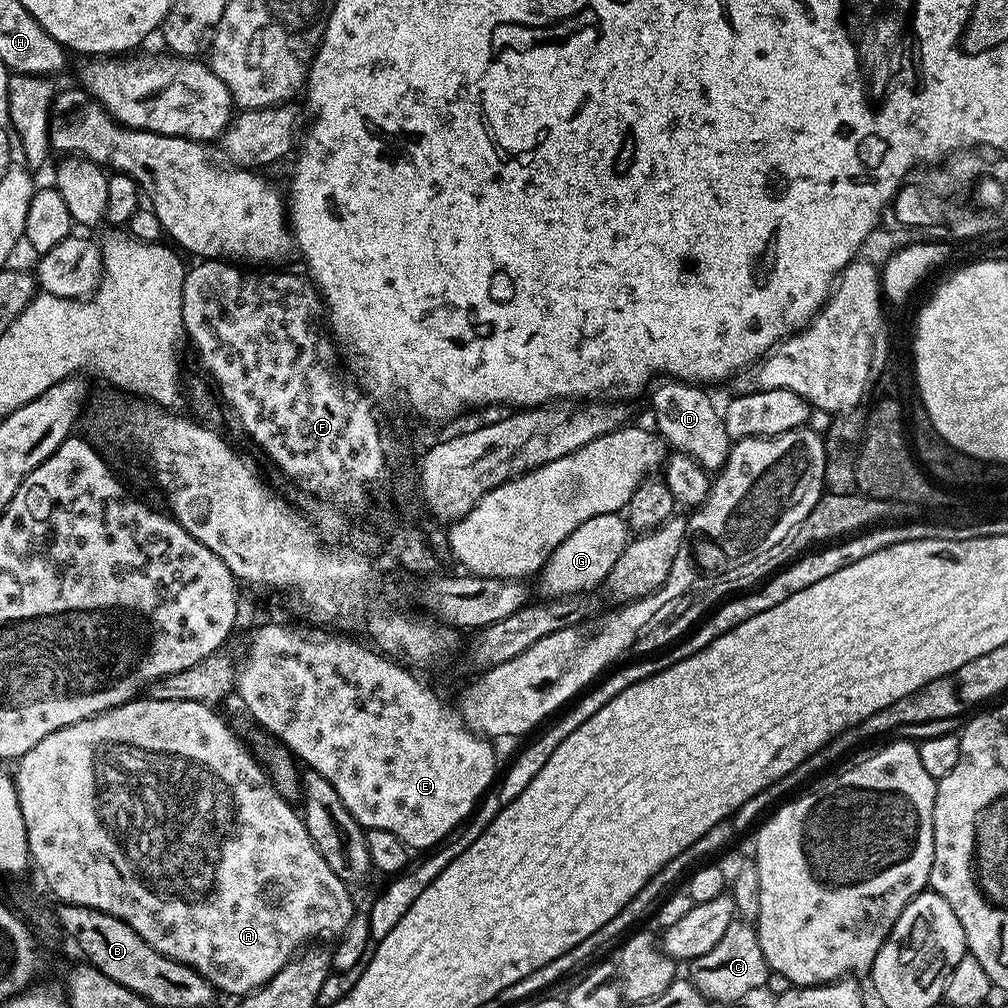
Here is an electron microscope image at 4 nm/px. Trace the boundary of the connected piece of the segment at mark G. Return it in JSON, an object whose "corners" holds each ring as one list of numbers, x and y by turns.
{"corners":[[619,512,598,514,594,518,586,518,570,538,566,538,545,560,538,572,540,588,548,598,558,596,574,596,587,593,587,588,596,588,605,583,622,550,626,550,630,539,627,519]]}

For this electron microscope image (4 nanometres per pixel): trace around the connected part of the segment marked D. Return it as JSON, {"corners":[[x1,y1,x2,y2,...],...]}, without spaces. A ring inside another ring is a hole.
{"corners":[[675,378,665,379,658,384,651,389,652,416,656,419,655,431,675,451,694,458,694,462,701,464,708,473,719,472,734,443,726,434,721,409,716,409,715,402,704,393,707,391,703,387]]}

